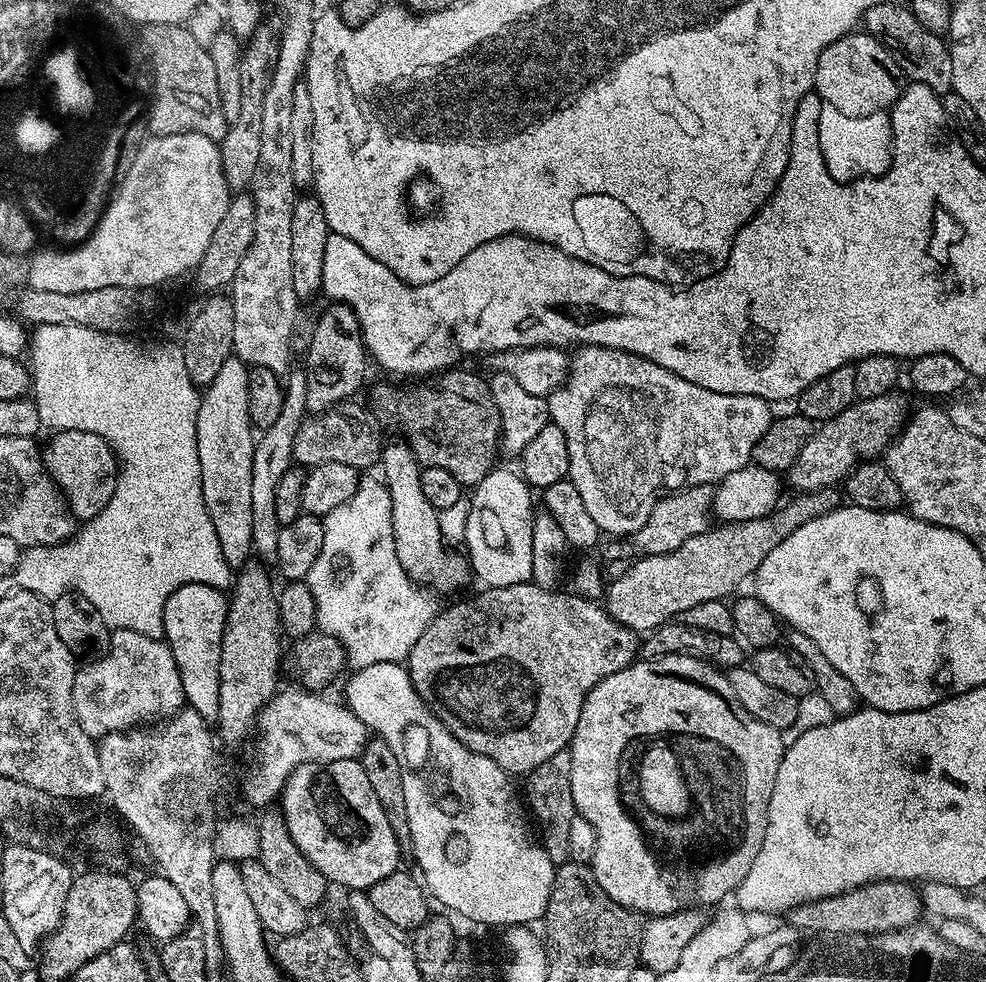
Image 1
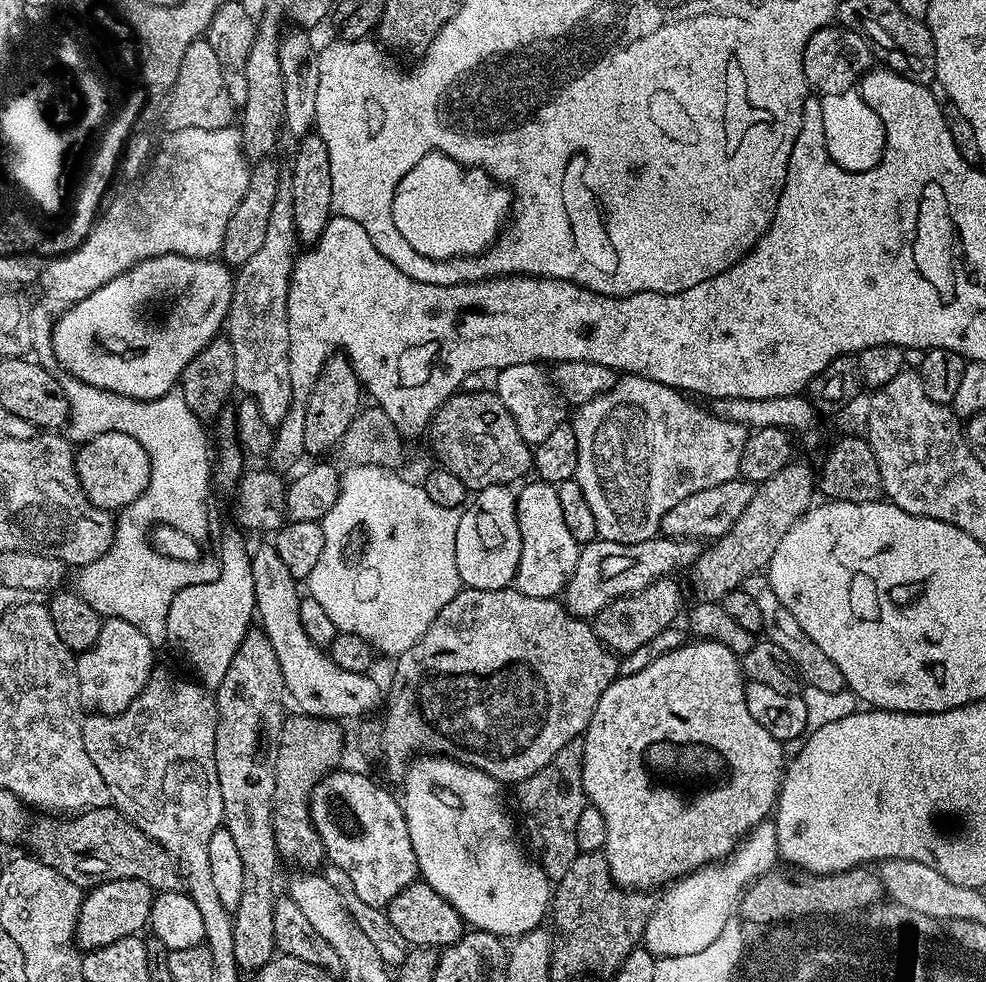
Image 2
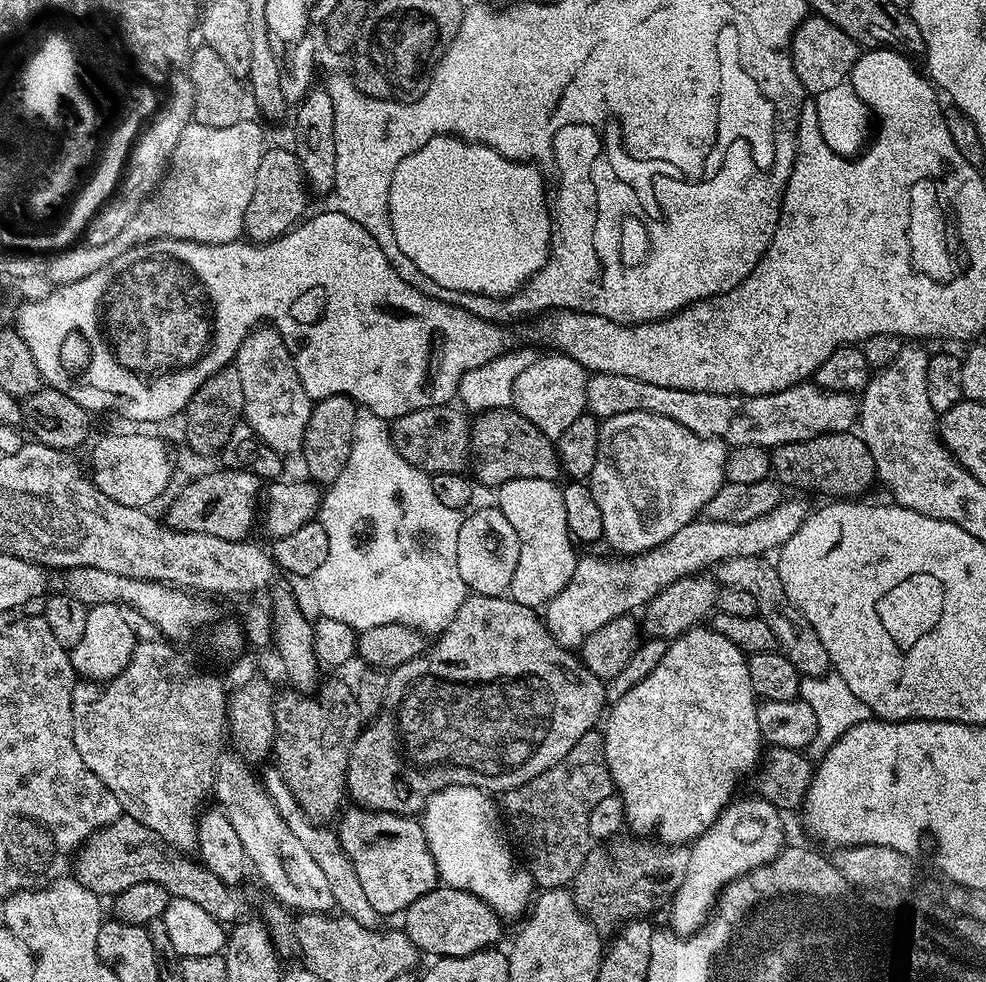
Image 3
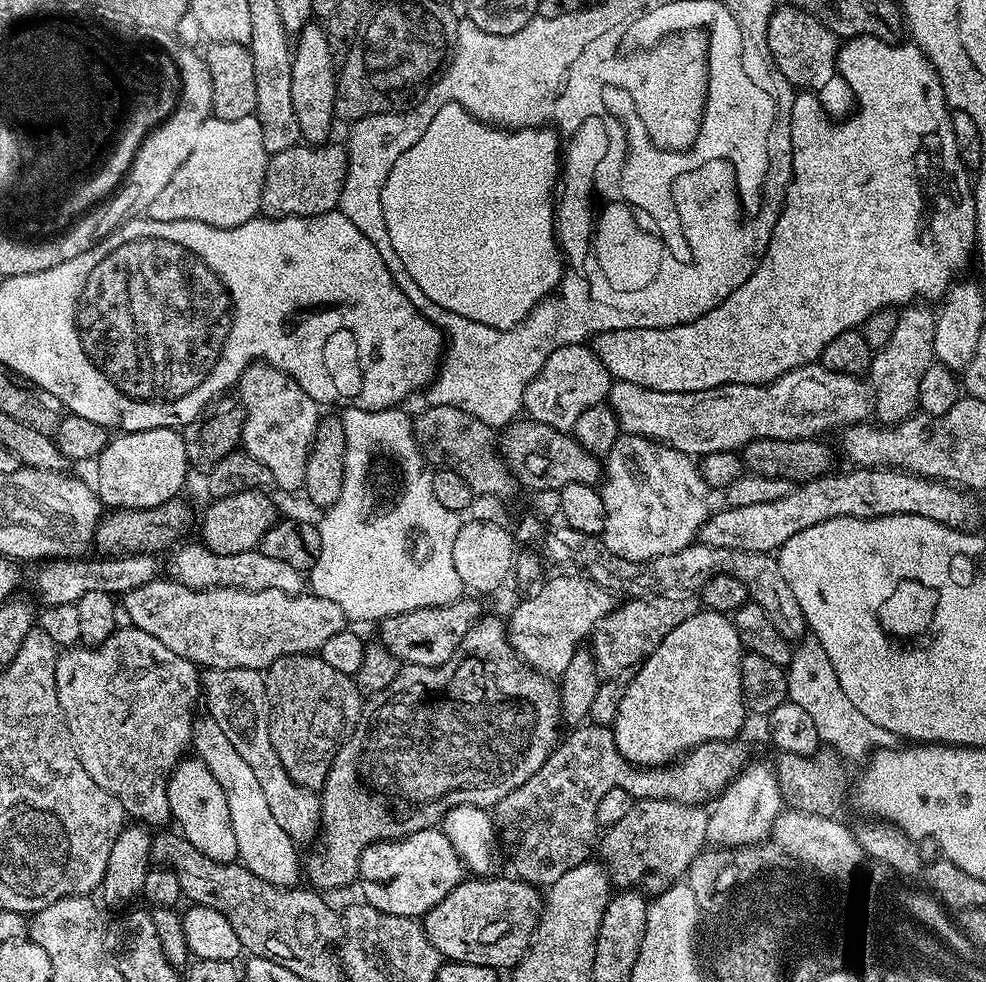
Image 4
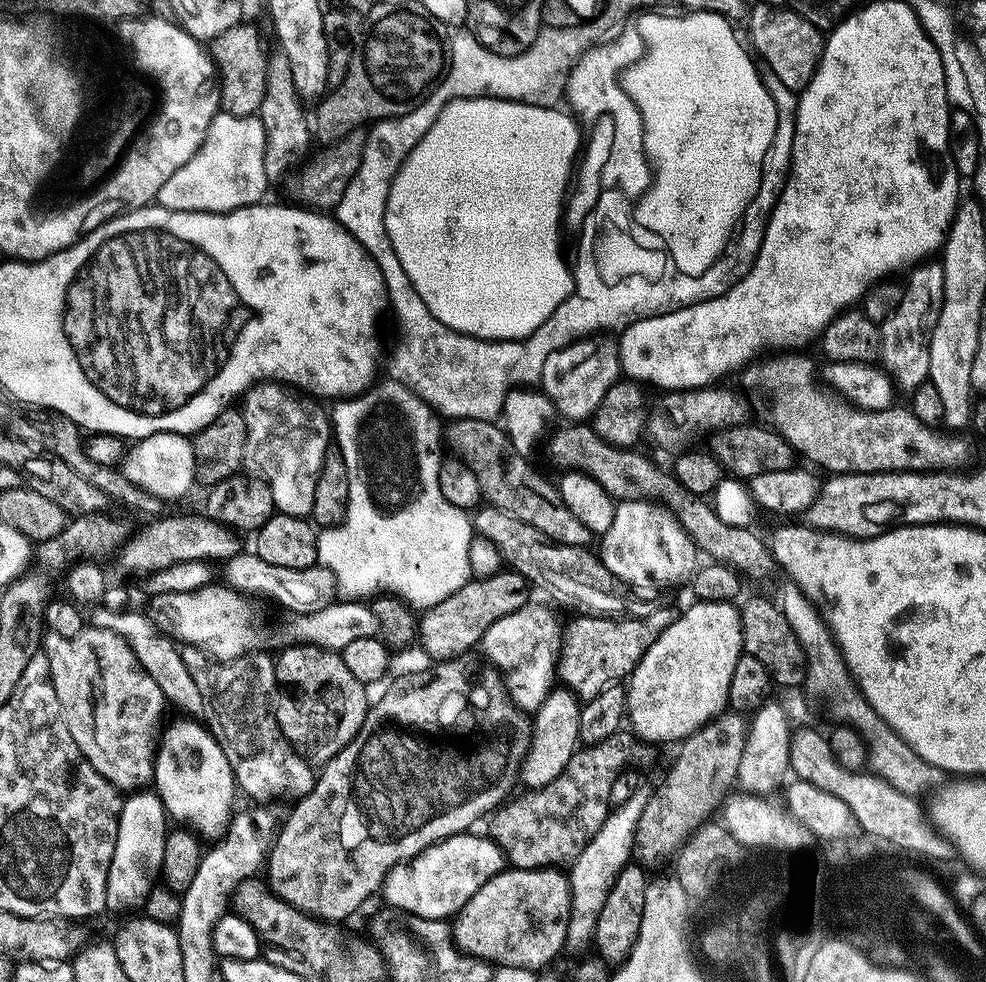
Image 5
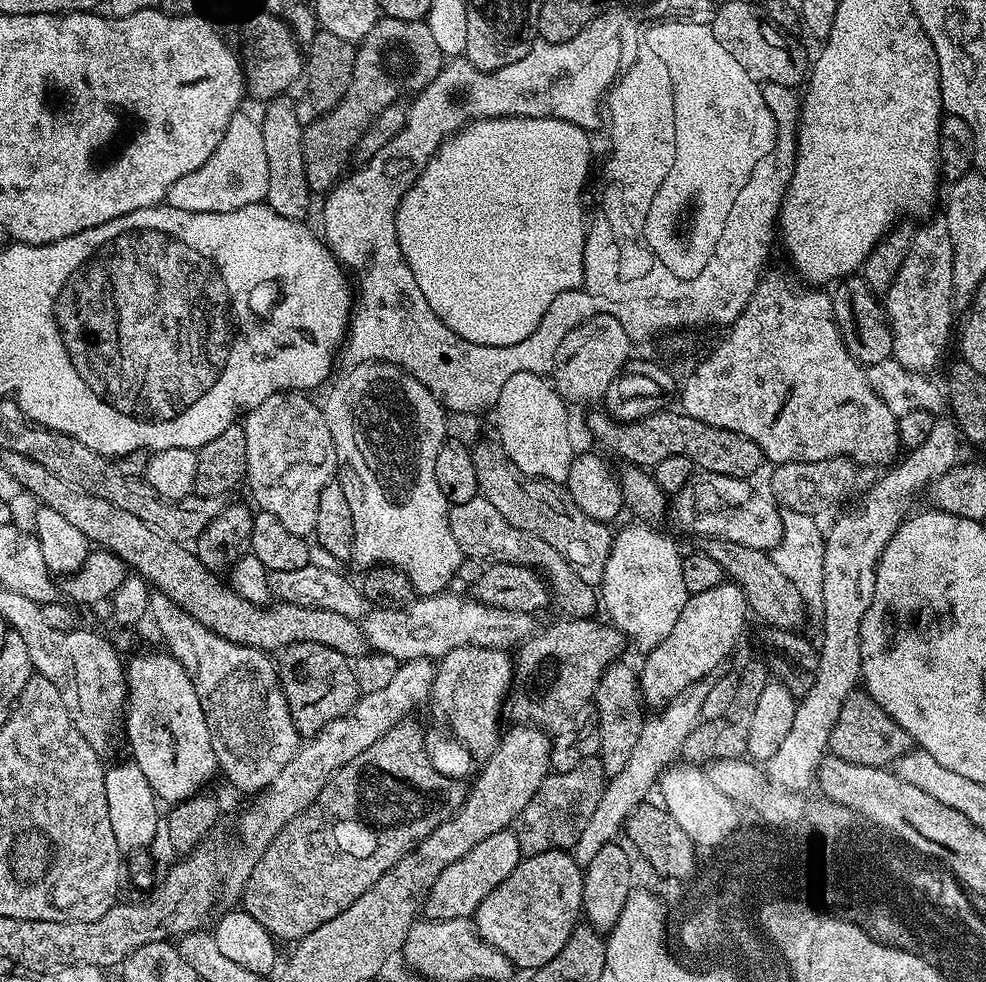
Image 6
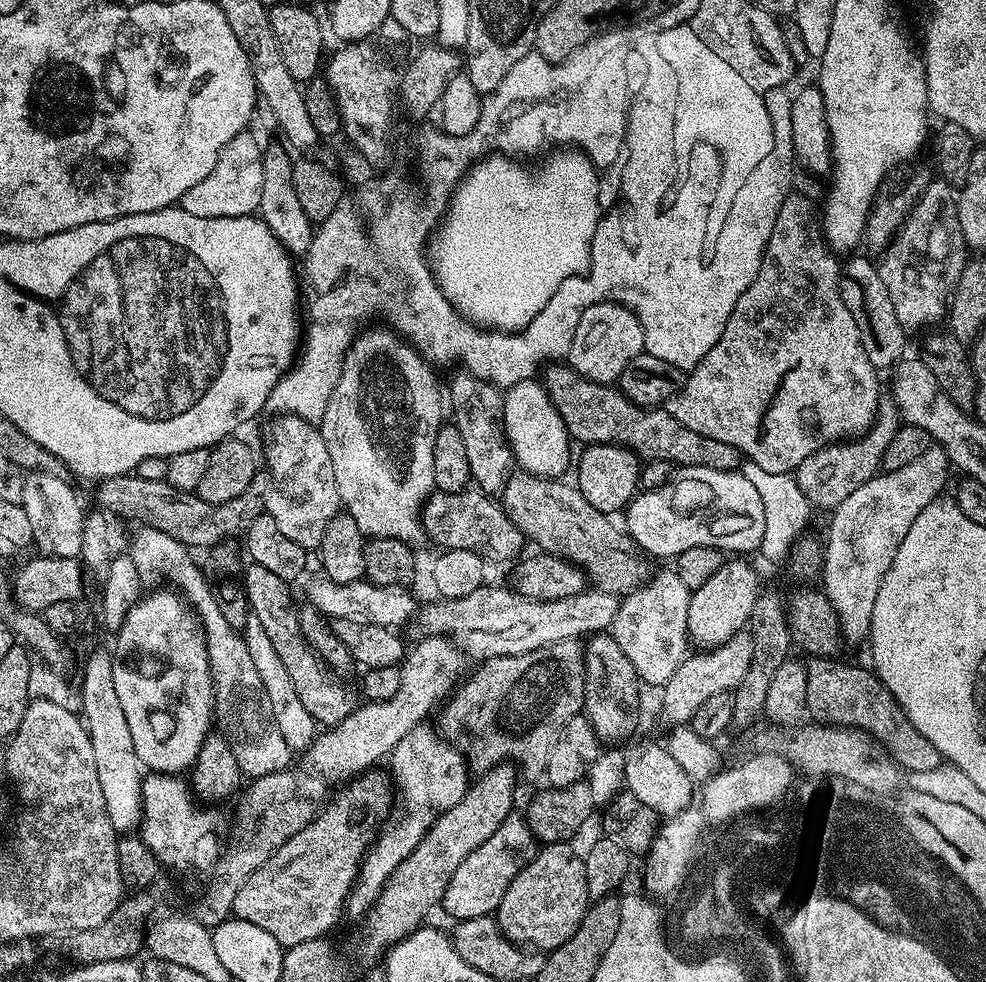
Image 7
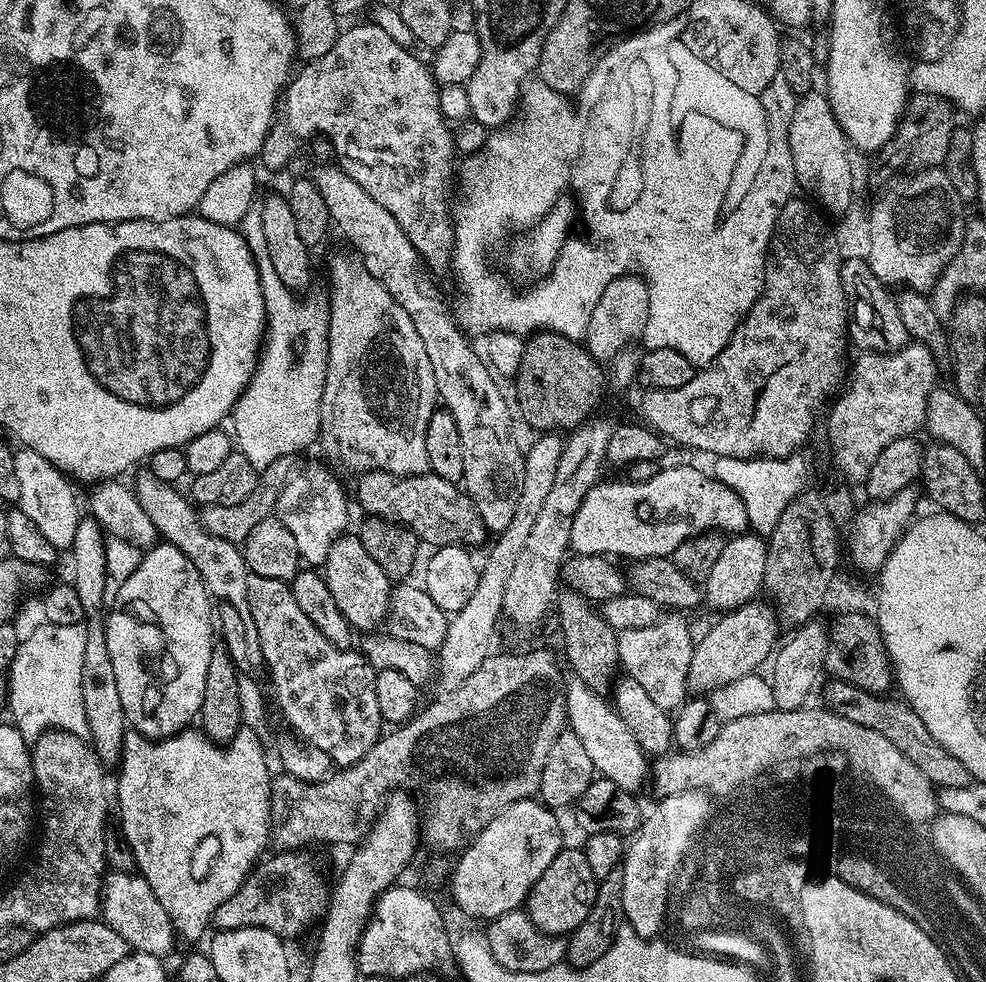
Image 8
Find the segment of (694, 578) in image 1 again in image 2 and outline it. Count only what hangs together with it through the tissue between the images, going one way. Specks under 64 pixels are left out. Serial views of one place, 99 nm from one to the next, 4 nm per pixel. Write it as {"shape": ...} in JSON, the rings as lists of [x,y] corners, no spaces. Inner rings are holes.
{"shape":[[[672,578],[655,580],[650,586],[606,605],[594,617],[594,627],[601,642],[617,654],[633,652],[650,642],[654,634],[662,634],[662,630],[673,627],[680,612],[680,588],[674,581]]]}

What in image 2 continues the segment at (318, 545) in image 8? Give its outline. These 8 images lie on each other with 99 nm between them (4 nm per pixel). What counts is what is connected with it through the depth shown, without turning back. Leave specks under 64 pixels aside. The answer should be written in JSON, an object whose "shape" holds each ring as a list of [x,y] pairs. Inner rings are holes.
{"shape":[[[282,190],[276,196],[274,210],[270,210],[270,226],[266,226],[266,238],[262,241],[262,246],[258,249],[258,254],[254,254],[254,258],[250,258],[250,262],[243,264],[235,273],[232,305],[228,311],[228,319],[226,321],[226,339],[232,343],[232,349],[234,350],[234,378],[236,379],[236,388],[239,391],[244,391],[256,403],[255,411],[261,419],[273,426],[277,426],[282,422],[291,404],[289,359],[287,358],[287,351],[290,347],[290,338],[288,337],[288,288],[292,284],[292,267],[296,264],[297,255],[298,241],[296,239],[296,227],[294,226],[294,206],[292,205],[290,194],[286,190]]]}

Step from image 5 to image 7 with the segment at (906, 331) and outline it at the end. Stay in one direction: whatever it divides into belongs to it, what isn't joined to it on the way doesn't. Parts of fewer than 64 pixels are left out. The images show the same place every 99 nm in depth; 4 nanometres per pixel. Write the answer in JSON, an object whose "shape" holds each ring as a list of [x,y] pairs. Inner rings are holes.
{"shape":[[[934,178],[924,188],[918,198],[914,210],[904,220],[904,225],[898,230],[888,247],[878,260],[880,277],[890,294],[890,302],[894,302],[894,314],[898,314],[898,322],[909,332],[916,332],[919,328],[931,329],[945,319],[946,309],[950,304],[950,297],[965,264],[970,259],[970,250],[962,238],[962,226],[958,226],[958,210],[956,209],[957,193],[939,178]]]}

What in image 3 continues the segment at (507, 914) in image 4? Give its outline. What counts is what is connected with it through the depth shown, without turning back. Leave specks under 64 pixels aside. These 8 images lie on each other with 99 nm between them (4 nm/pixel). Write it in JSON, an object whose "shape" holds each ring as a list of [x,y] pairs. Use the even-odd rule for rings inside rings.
{"shape":[[[447,886],[434,887],[426,894],[422,894],[422,898],[416,898],[414,902],[410,902],[410,906],[405,908],[402,913],[402,919],[404,919],[402,931],[408,935],[413,946],[423,955],[425,952],[428,958],[465,956],[501,943],[499,941],[501,917],[497,916],[493,908],[486,902],[482,902],[482,898],[478,898],[466,890],[458,890]]]}

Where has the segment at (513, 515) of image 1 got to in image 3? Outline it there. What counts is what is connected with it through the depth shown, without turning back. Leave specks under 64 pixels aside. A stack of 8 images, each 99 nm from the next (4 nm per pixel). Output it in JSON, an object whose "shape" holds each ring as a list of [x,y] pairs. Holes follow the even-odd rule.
{"shape":[[[496,506],[471,512],[461,519],[458,530],[458,574],[462,574],[462,582],[466,582],[469,593],[504,596],[518,563],[518,536]]]}

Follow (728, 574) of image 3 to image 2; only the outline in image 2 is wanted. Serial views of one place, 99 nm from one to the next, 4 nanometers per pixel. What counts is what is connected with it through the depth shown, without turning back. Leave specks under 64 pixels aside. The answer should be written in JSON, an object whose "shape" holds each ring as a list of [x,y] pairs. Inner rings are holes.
{"shape":[[[757,574],[746,578],[743,582],[746,594],[750,594],[750,598],[754,598],[754,602],[758,602],[759,608],[762,609],[762,632],[770,642],[774,642],[774,646],[782,646],[782,650],[786,650],[786,654],[790,654],[790,658],[796,664],[796,670],[800,673],[801,681],[807,687],[814,690],[826,690],[829,694],[838,694],[845,691],[846,685],[842,678],[842,670],[838,670],[838,666],[834,666],[834,662],[830,662],[830,658],[821,650],[815,642],[810,638],[810,634],[806,634],[806,630],[802,630],[802,626],[798,626],[798,618],[794,618],[794,614],[790,614],[790,610],[786,610],[786,606],[782,606],[778,594],[774,594],[774,590],[770,586],[767,575]]]}

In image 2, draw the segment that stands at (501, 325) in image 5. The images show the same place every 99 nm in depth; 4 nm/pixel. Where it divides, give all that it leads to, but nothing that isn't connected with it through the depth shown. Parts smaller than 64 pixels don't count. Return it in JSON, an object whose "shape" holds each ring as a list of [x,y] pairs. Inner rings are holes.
{"shape":[[[431,152],[402,176],[392,199],[392,207],[398,234],[402,234],[402,238],[406,238],[418,254],[431,256],[433,260],[454,260],[476,254],[472,252],[483,253],[501,235],[500,227],[513,211],[514,197],[505,185],[492,179],[483,169],[467,167],[441,152]]]}

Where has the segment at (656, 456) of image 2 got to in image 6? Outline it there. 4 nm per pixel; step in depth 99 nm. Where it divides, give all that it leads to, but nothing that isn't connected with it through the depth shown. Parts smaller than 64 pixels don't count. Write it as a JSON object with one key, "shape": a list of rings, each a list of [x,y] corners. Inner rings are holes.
{"shape":[[[632,522],[629,528],[615,533],[612,538],[612,550],[606,560],[602,585],[604,584],[604,608],[608,611],[607,619],[613,628],[624,633],[643,650],[657,648],[661,642],[674,630],[674,622],[678,622],[678,614],[682,614],[682,606],[686,606],[690,593],[686,590],[683,578],[684,556],[680,548],[668,536],[648,528],[647,523]]]}

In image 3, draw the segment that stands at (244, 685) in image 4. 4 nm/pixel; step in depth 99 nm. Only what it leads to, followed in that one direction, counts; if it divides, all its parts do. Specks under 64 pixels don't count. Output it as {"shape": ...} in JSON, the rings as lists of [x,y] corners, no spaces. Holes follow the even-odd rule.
{"shape":[[[268,766],[264,776],[262,774],[262,785],[268,791],[268,796],[274,802],[278,814],[282,814],[286,826],[290,826],[290,831],[300,839],[302,846],[306,846],[306,851],[310,853],[310,858],[314,858],[315,864],[322,870],[326,883],[330,885],[330,894],[334,894],[336,908],[343,915],[354,918],[354,922],[358,922],[362,926],[379,929],[381,927],[380,923],[382,923],[380,912],[374,910],[374,906],[370,906],[370,901],[366,899],[366,890],[362,890],[362,882],[358,882],[358,874],[354,870],[346,850],[342,850],[342,842],[339,835],[333,829],[331,832],[328,826],[325,826],[323,823],[311,820],[304,813],[302,808],[298,806],[294,796],[290,794],[282,774],[276,767]]]}

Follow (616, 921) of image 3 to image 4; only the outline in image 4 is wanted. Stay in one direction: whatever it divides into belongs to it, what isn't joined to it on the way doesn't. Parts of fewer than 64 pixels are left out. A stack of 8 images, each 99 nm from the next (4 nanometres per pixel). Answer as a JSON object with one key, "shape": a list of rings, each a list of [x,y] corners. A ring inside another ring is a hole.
{"shape":[[[676,800],[633,802],[629,812],[603,833],[598,844],[599,859],[609,881],[617,889],[628,890],[652,872],[652,888],[656,894],[667,893],[673,885],[683,881],[696,856],[706,848],[709,813],[702,809],[694,804],[679,804]]]}

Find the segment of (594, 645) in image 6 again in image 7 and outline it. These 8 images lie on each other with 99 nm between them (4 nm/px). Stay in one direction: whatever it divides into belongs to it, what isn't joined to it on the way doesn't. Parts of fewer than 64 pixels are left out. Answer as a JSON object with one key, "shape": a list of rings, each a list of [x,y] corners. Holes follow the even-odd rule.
{"shape":[[[579,639],[563,640],[545,648],[530,650],[530,654],[499,656],[483,661],[468,682],[459,687],[460,692],[455,691],[447,701],[449,704],[440,718],[441,735],[460,751],[467,767],[471,771],[473,768],[476,774],[489,772],[497,764],[515,762],[526,779],[540,780],[547,770],[558,734],[570,718],[580,714],[584,707],[584,651]]]}

